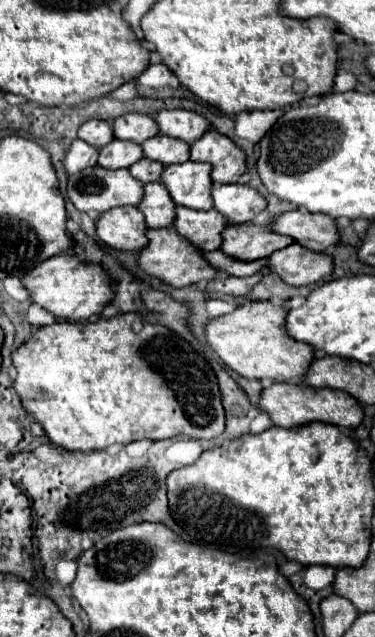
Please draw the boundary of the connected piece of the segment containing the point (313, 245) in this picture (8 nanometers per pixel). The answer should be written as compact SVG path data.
M300 209L282 213L274 219L274 229L312 251L326 251L338 243L336 219L322 213L304 213Z

